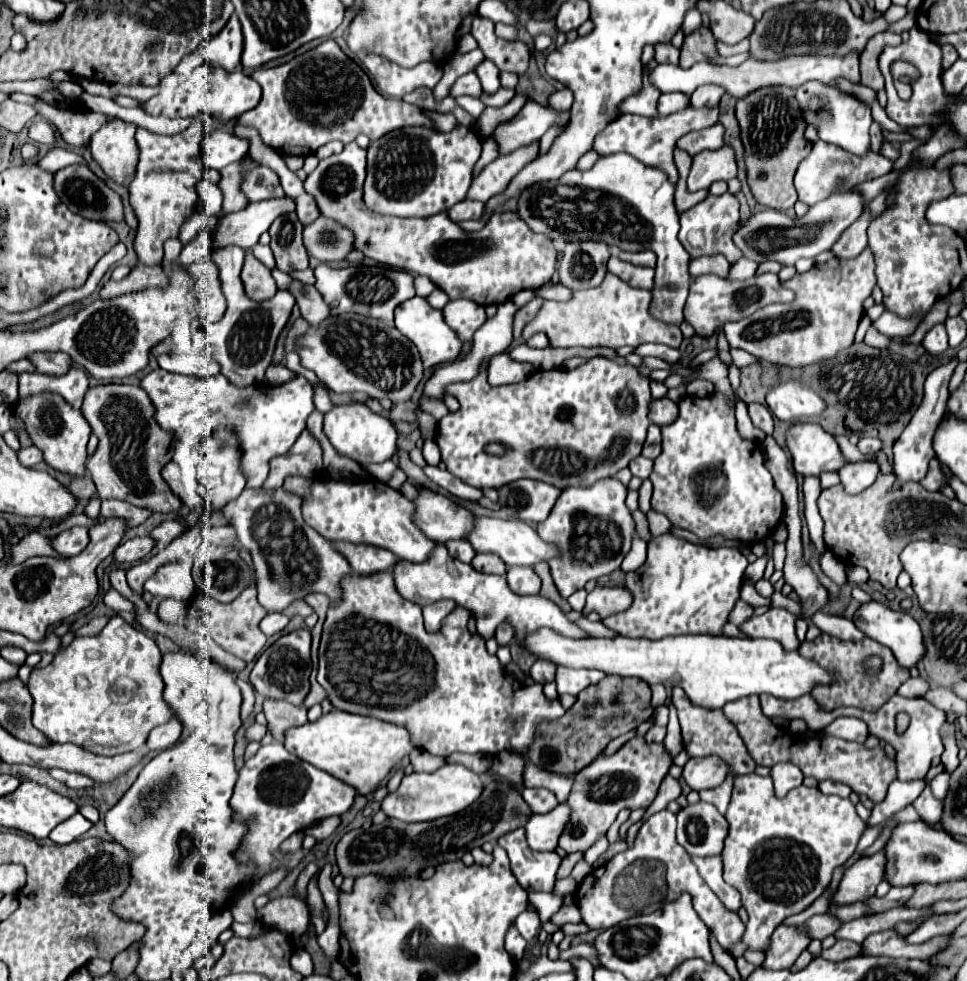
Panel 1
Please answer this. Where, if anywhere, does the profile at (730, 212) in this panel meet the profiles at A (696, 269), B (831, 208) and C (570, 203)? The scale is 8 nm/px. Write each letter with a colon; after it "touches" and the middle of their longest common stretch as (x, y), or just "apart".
A: touches (713, 254)
B: touches (733, 240)
C: touches (679, 238)

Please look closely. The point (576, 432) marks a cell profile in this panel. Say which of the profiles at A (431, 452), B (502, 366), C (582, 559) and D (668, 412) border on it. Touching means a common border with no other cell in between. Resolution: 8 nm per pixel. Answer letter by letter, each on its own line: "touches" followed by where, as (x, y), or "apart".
A: touches (438, 448)
B: touches (506, 383)
C: touches (588, 485)
D: touches (648, 411)

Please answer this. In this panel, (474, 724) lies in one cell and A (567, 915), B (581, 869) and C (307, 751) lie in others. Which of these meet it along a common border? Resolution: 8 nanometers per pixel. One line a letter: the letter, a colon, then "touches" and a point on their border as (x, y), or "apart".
A: apart
B: apart
C: touches (383, 721)

